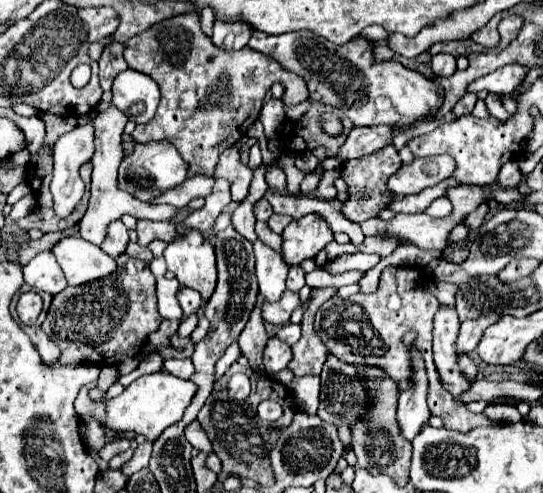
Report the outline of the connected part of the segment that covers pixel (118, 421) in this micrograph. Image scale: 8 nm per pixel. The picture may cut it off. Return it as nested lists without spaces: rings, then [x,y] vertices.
[[[158,371],[158,373],[150,373],[150,375],[142,375],[140,379],[136,379],[132,385],[128,385],[124,389],[122,395],[114,397],[108,405],[106,405],[106,421],[104,427],[114,429],[118,433],[126,433],[126,431],[136,431],[138,435],[144,435],[147,442],[138,445],[134,451],[134,457],[122,467],[122,473],[126,477],[130,477],[132,473],[140,471],[149,465],[152,453],[152,443],[166,427],[178,423],[184,415],[184,409],[190,405],[190,401],[194,399],[198,391],[198,385],[194,385],[190,379],[180,379],[176,375],[168,375],[166,371]]]

